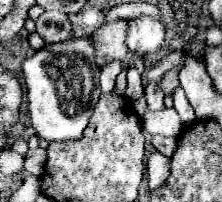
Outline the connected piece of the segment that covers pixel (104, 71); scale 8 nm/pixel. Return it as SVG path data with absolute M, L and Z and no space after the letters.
M117 62L105 64L105 66L101 68L101 90L103 90L103 92L113 92L113 88L115 88L115 78L117 78L119 70L121 70L121 66L119 66Z

